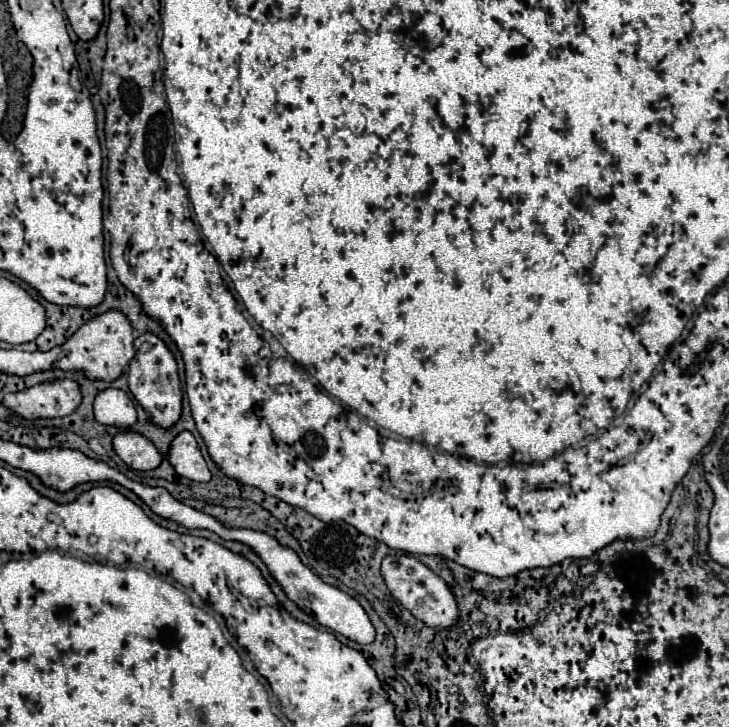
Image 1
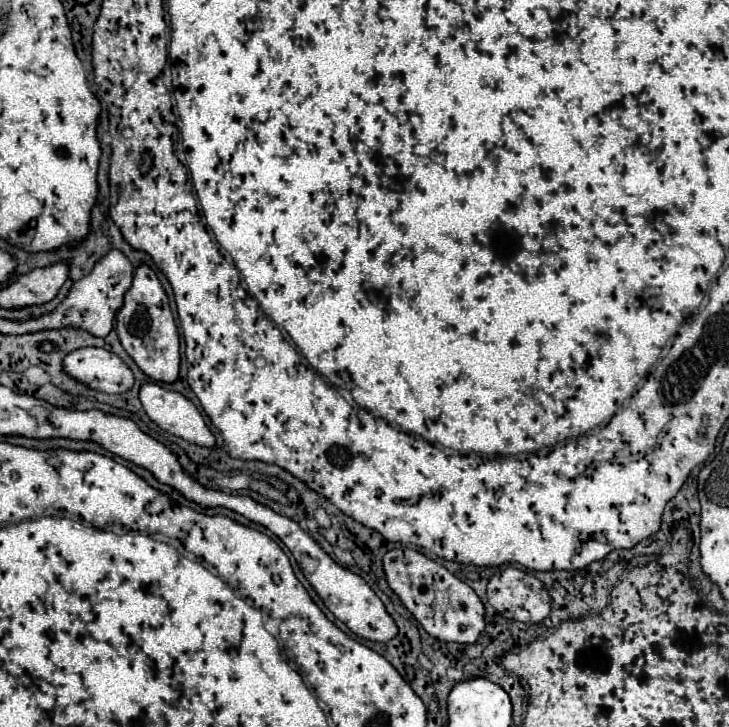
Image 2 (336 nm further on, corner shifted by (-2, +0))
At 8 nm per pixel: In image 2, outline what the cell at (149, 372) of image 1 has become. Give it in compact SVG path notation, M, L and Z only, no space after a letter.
M139 266L133 274L133 286L125 294L125 304L117 314L117 336L133 362L155 382L173 384L179 378L179 334L169 310L167 296L155 272Z

